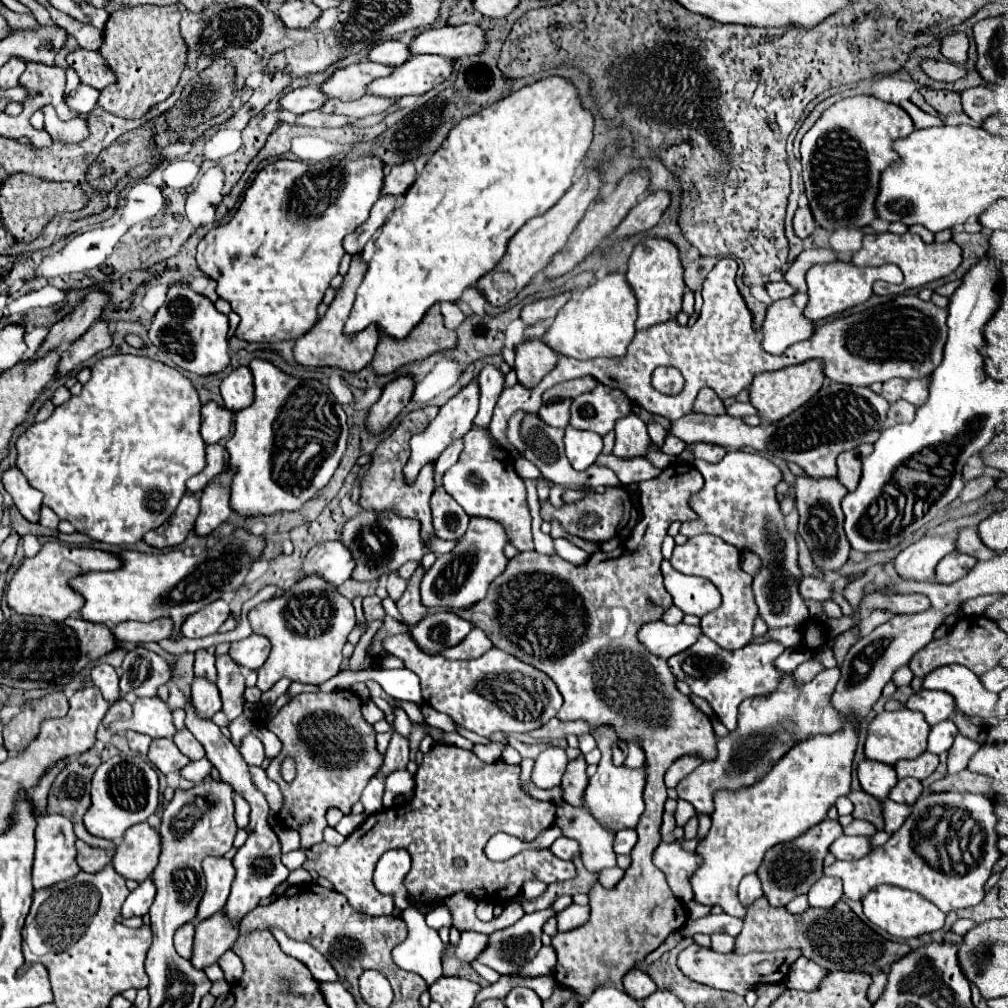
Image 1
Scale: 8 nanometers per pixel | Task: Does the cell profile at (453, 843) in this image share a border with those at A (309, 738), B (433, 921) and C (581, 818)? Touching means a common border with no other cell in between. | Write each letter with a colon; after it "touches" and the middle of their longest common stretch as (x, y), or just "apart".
A: touches (315, 843)
B: touches (437, 903)
C: touches (555, 815)

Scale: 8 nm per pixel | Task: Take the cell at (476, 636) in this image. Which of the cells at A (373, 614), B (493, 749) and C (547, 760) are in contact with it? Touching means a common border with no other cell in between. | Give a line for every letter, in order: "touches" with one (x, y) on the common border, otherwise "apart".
A: apart
B: apart
C: apart

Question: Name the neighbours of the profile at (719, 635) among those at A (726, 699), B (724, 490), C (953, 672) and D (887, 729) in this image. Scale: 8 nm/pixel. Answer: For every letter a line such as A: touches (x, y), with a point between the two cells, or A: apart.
A: touches (720, 645)
B: touches (719, 537)
C: apart
D: apart

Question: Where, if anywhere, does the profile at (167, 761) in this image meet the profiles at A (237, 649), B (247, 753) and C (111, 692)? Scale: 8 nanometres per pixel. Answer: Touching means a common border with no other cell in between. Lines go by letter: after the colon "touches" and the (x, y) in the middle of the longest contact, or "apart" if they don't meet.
A: apart
B: apart
C: apart

